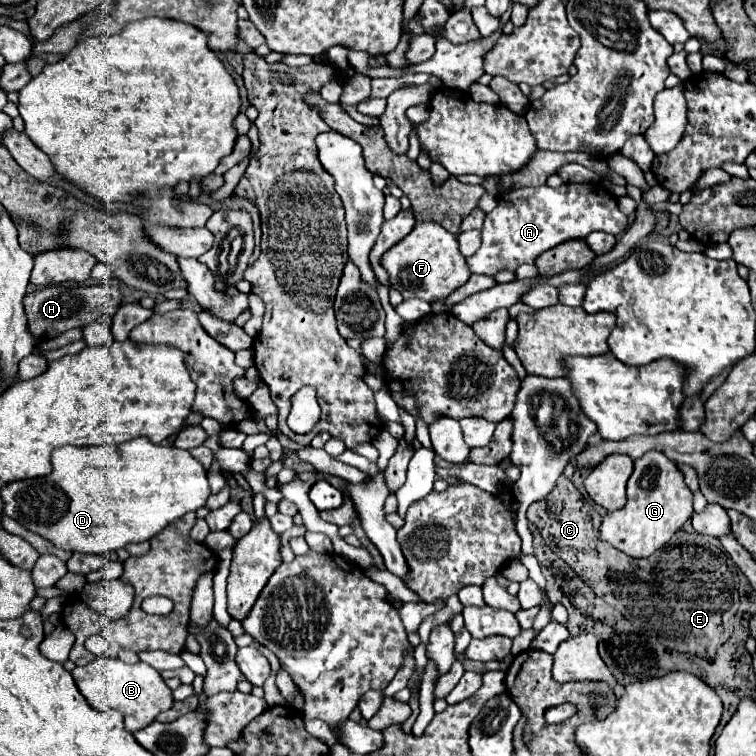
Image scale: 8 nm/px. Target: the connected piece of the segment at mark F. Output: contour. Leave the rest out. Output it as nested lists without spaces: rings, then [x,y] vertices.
[[[417,222],[415,228],[397,242],[381,258],[381,266],[387,270],[391,286],[403,294],[403,298],[421,298],[427,302],[443,300],[457,288],[461,288],[471,272],[465,258],[459,252],[457,236],[443,230],[435,222]]]

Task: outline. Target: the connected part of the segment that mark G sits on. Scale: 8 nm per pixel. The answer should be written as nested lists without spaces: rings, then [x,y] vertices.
[[[647,452],[635,460],[635,470],[627,482],[627,504],[623,510],[607,512],[601,518],[599,540],[625,552],[631,558],[647,558],[663,548],[671,536],[693,514],[693,494],[683,482],[683,476],[673,460],[663,452]]]

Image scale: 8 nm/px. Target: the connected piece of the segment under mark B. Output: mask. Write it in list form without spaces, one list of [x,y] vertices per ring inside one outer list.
[[[97,658],[87,666],[75,668],[71,672],[79,692],[85,696],[85,700],[97,708],[97,710],[119,710],[125,716],[125,728],[129,732],[137,732],[145,726],[149,726],[159,712],[165,712],[173,706],[171,690],[159,676],[155,668],[151,668],[145,662],[137,664],[125,664],[119,658]]]

